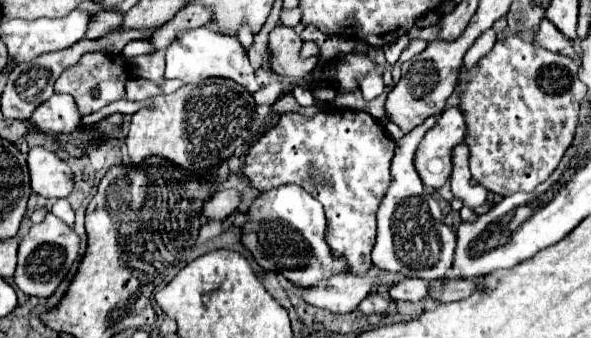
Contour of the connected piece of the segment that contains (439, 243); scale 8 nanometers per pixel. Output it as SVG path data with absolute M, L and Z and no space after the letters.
M428 117L422 125L418 125L398 141L396 155L390 167L392 181L378 209L378 237L372 249L372 261L378 267L402 273L404 277L418 277L426 281L446 277L452 265L452 255L456 247L456 235L452 233L452 229L448 229L442 223L442 211L438 203L432 197L414 199L424 195L420 175L416 173L416 167L414 167L414 153L416 153L418 141L434 127L436 121L438 117Z

